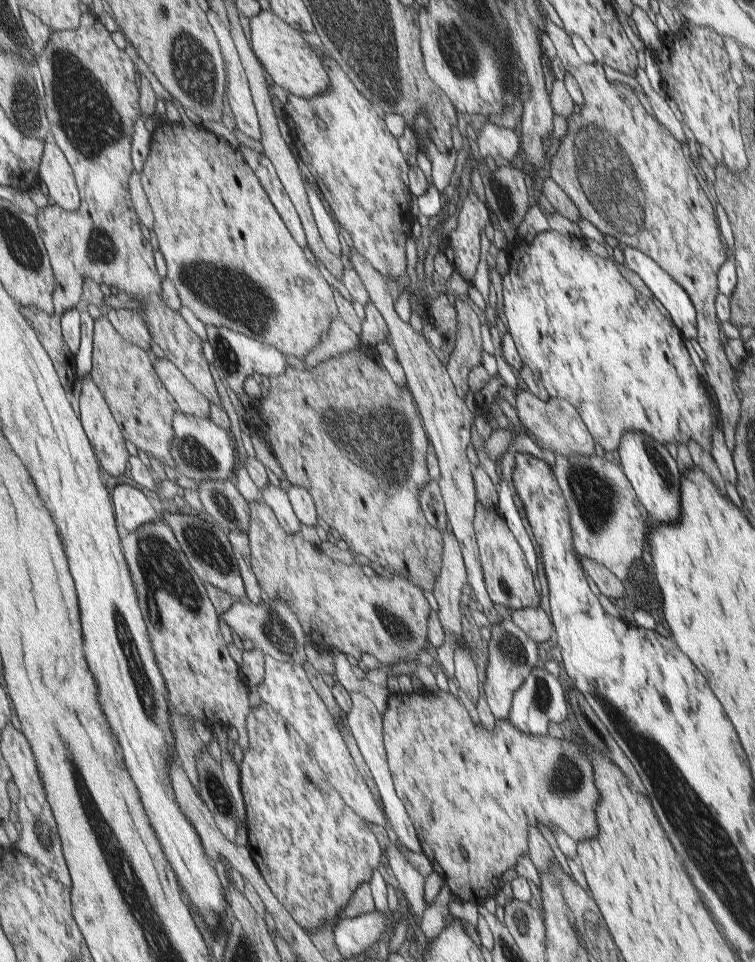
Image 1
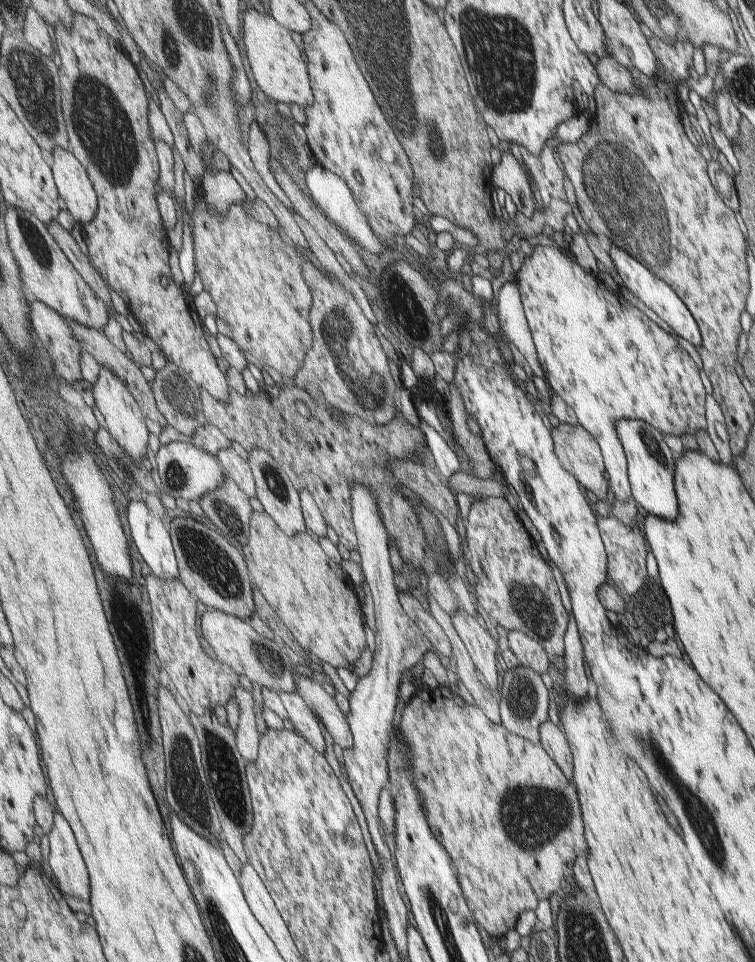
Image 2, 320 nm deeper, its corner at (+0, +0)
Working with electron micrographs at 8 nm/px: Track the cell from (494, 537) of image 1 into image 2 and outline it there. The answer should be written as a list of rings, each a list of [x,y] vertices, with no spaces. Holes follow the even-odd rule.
[[[503,497],[477,498],[470,504],[465,528],[465,544],[468,557],[467,569],[471,588],[475,590],[477,604],[489,620],[509,631],[521,631],[530,636],[546,652],[550,659],[564,655],[563,635],[568,623],[568,613],[561,605],[560,594],[552,577],[550,566],[535,547],[515,511]]]

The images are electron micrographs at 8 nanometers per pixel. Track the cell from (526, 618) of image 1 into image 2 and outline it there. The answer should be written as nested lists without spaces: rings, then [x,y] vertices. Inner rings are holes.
[[[509,631],[506,640],[508,649],[523,667],[533,669],[539,676],[547,673],[552,659],[530,636],[521,631]]]

